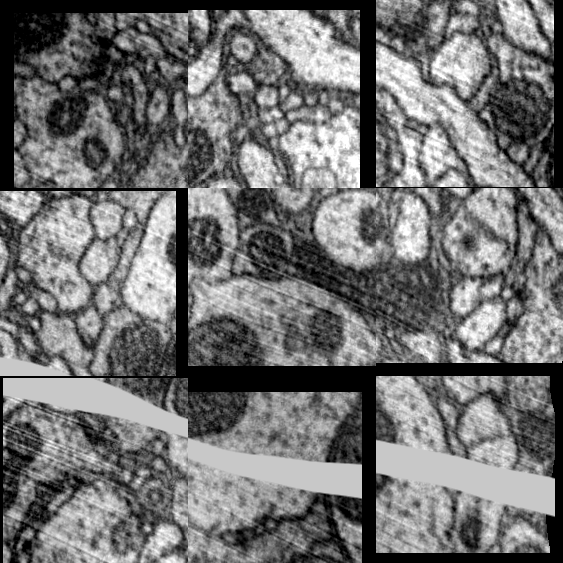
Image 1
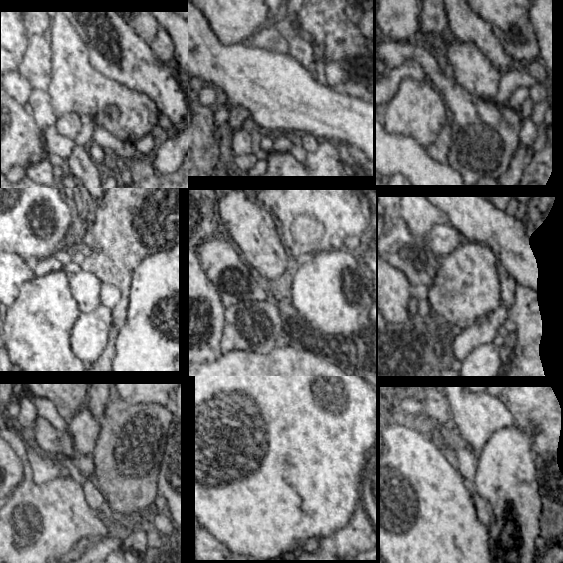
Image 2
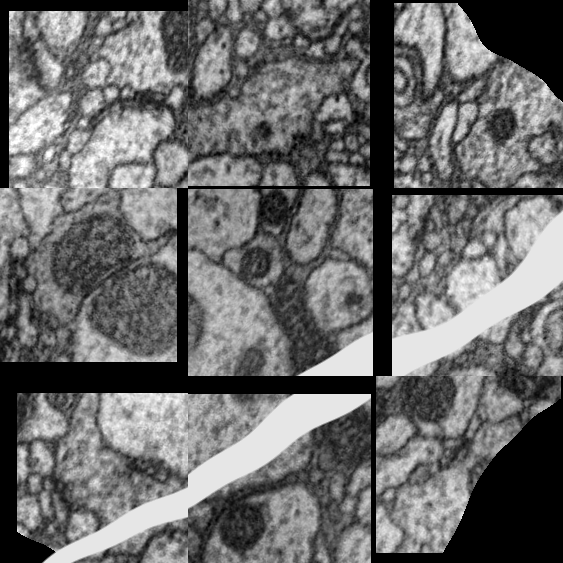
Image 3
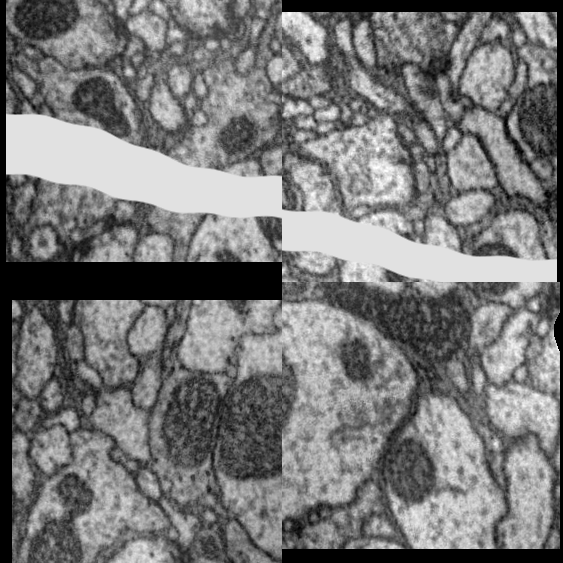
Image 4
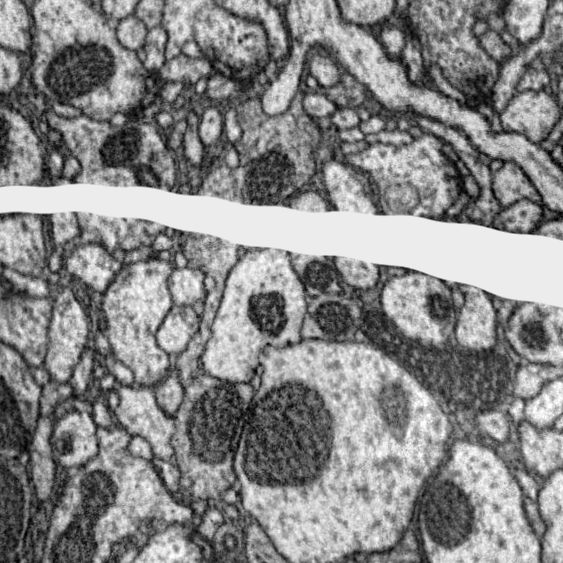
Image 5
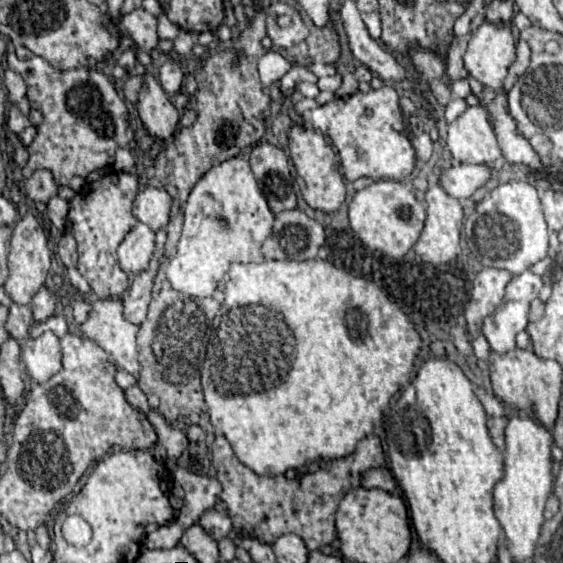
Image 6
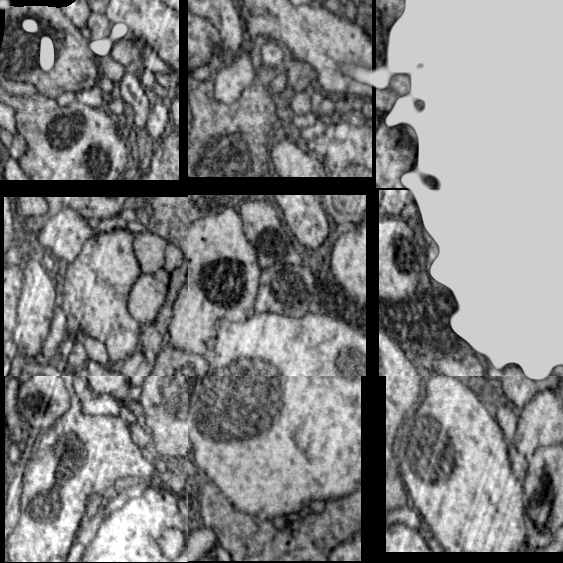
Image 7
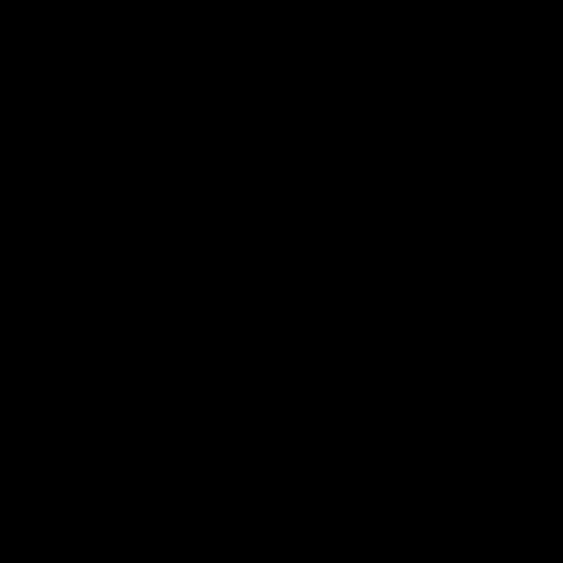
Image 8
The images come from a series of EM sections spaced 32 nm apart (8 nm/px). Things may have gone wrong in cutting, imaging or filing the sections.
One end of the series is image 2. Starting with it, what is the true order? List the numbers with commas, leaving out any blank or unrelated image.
2, 7, 1, 5, 4, 6, 3

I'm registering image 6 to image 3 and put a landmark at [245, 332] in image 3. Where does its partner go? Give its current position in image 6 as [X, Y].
[331, 300]

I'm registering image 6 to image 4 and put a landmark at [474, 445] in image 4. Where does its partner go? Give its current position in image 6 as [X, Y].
[474, 408]

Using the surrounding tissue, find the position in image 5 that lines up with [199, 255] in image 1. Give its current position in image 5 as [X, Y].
[267, 327]

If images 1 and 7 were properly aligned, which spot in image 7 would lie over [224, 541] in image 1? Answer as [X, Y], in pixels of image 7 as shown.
[272, 523]

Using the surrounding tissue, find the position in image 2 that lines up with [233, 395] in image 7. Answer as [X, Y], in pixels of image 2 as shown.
[219, 438]

